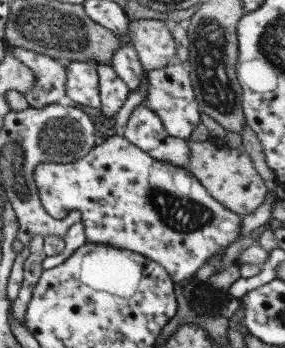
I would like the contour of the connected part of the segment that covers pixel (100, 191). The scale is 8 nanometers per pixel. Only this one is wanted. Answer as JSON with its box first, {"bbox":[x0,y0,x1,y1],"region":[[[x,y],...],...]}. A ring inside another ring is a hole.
{"bbox":[35,135,242,283],"region":[[[113,135],[108,137],[101,145],[95,145],[81,160],[72,163],[68,162],[67,164],[51,162],[37,165],[35,168],[35,183],[43,208],[53,218],[61,220],[68,215],[69,211],[78,210],[82,214],[81,223],[84,224],[86,240],[89,243],[109,245],[113,248],[127,249],[142,254],[158,262],[170,274],[175,283],[183,282],[183,280],[191,280],[193,276],[196,276],[196,272],[202,266],[205,266],[211,257],[224,252],[229,245],[238,240],[242,231],[242,217],[221,204],[217,199],[214,199],[187,169],[155,160],[155,158],[149,156],[144,150],[137,148],[132,142],[129,142],[124,136]]]}

